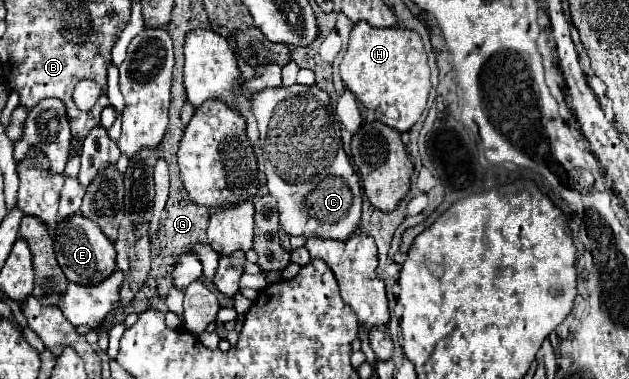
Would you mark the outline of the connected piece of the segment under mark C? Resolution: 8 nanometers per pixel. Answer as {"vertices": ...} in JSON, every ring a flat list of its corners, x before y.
{"vertices":[[316,85,264,89,250,101,266,155,268,193,278,201,280,227,288,235,344,241,360,227,360,179,348,161,330,95]]}

